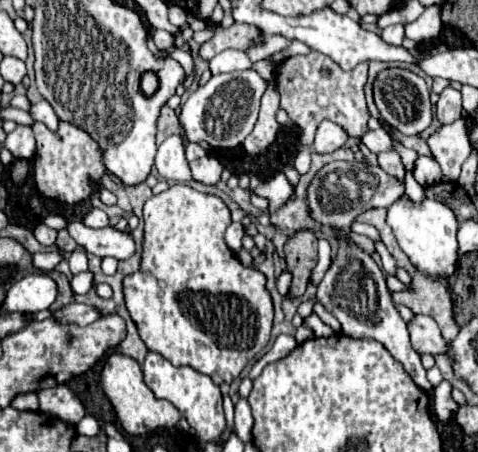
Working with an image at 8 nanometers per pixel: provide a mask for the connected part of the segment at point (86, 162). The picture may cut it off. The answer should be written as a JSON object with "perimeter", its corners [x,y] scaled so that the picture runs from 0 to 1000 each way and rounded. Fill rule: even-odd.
{"perimeter":[[[73,268],[65,285],[77,312],[77,338],[65,356],[65,392],[86,431],[115,449],[161,454],[207,427],[211,440],[220,431],[220,454],[241,449],[241,431],[211,409],[211,392],[224,387],[224,378],[215,361],[215,334],[207,334],[207,321],[190,308],[190,299],[140,268],[123,268],[119,290],[98,285],[98,277],[82,268]]]}

